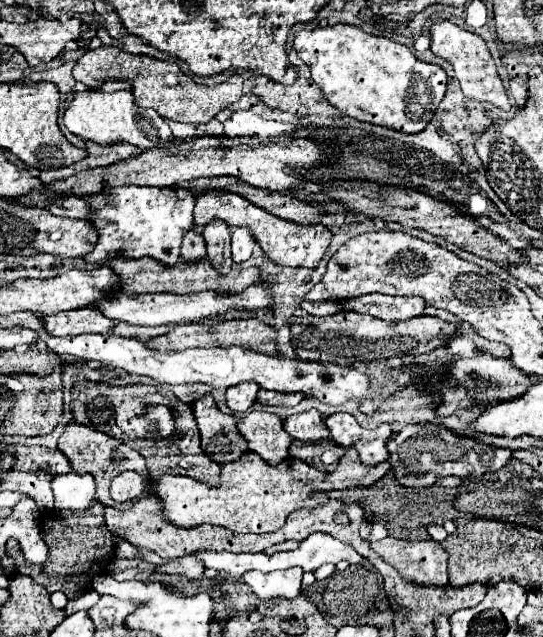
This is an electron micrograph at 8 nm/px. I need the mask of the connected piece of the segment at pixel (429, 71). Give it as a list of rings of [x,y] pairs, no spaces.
[[[351,23],[315,27],[311,31],[301,29],[293,47],[309,65],[311,77],[323,89],[327,101],[357,121],[419,133],[445,95],[447,75],[439,65],[419,61],[407,45],[369,35]]]

